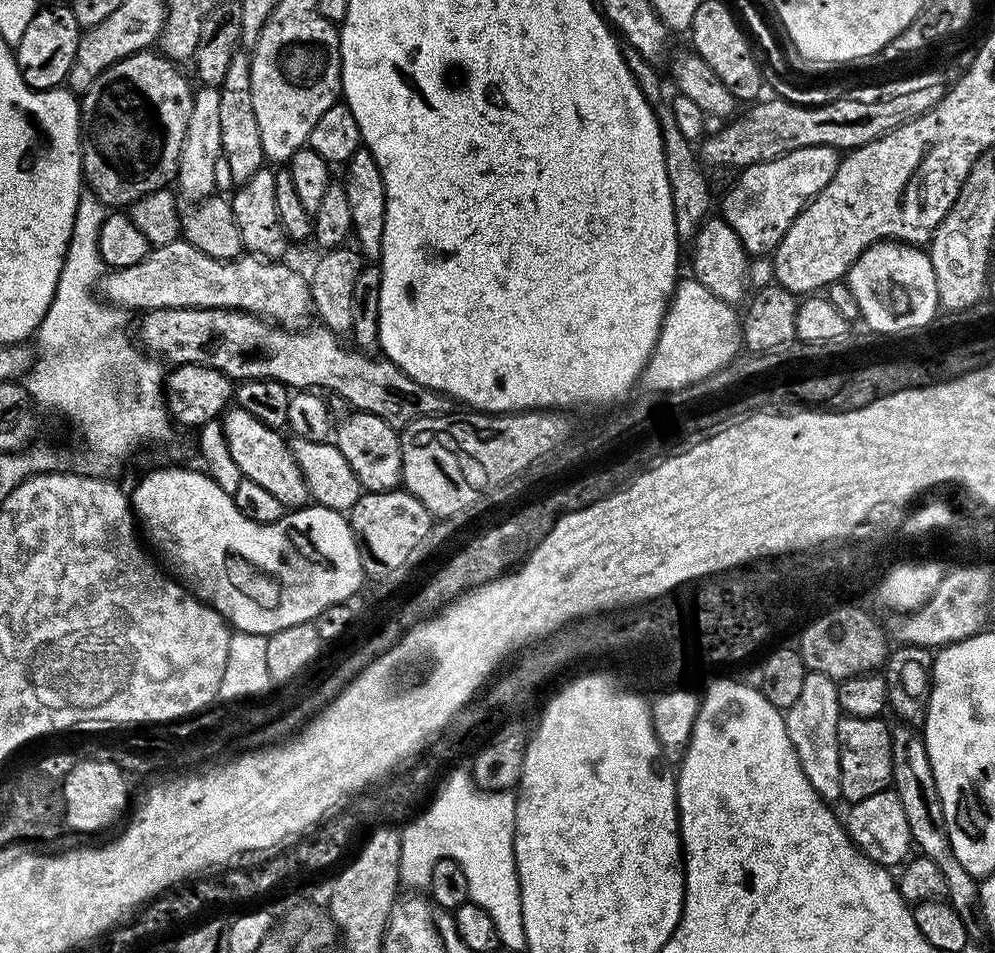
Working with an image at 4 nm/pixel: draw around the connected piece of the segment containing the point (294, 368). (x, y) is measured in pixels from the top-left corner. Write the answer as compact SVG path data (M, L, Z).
M159 308L153 312L143 313L142 320L144 325L140 328L139 343L153 357L164 362L169 360L169 365L172 366L205 364L226 374L233 382L277 380L279 384L287 384L292 390L329 388L349 404L349 409L374 414L397 430L403 430L410 422L423 416L439 416L449 411L450 400L444 393L422 386L387 358L373 358L347 343L340 344L341 339L337 333L331 332L319 322L303 330L293 330L282 328L278 324L252 315L251 312L239 312L233 308Z

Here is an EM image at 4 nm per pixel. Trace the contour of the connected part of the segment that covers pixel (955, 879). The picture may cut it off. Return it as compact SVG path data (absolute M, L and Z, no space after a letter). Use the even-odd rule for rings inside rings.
M898 724L892 728L892 781L894 791L899 794L903 810L906 811L913 845L921 855L930 858L938 866L938 870L942 871L947 886L946 898L951 907L958 911L965 922L971 921L978 908L979 885L960 865L952 850L929 754L925 749L923 737L909 725Z

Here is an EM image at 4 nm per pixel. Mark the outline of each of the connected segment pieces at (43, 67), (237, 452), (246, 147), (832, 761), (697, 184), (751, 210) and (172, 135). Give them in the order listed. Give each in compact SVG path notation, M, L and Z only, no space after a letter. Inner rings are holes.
M67 3L52 4L49 8L37 7L34 18L30 18L30 26L26 26L22 33L22 42L14 45L14 55L24 81L39 92L61 87L67 81L70 66L74 66L81 31L78 18L74 18Z
M235 406L229 407L223 413L222 423L230 455L234 458L243 479L258 482L258 486L270 490L270 494L274 494L274 498L278 498L278 502L282 502L285 509L295 510L309 503L306 478L302 476L302 470L294 458L289 441L284 441L277 429L258 422L256 418L246 414L246 410Z
M237 50L230 60L226 77L220 86L222 154L228 160L235 187L240 187L265 165L262 138L259 137L258 122L255 121L253 99L250 89L251 57L244 50Z
M809 672L802 685L802 695L784 712L790 742L798 754L802 774L826 802L839 801L842 790L842 770L838 766L838 722L841 718L838 684L826 674Z
M625 47L623 49L624 61L632 77L638 82L638 90L646 98L652 108L656 120L660 124L660 137L664 143L664 161L666 162L666 178L670 182L670 198L674 202L674 222L676 232L681 241L691 242L696 238L696 231L709 219L714 193L710 183L709 173L702 163L693 141L683 136L678 130L678 121L674 118L674 110L669 93L664 93L664 80L656 73L657 65L651 60L645 60L638 54L638 50Z
M806 146L773 160L752 164L737 175L736 184L723 193L722 218L732 227L749 257L775 253L798 214L834 178L841 153L830 146Z
M145 50L135 52L110 66L110 70L102 70L98 78L83 93L80 100L80 166L82 169L82 180L87 191L95 194L100 201L112 210L124 210L142 199L146 194L157 192L160 188L168 188L175 181L178 170L178 158L182 154L182 138L186 138L186 126L190 126L190 110L192 109L192 98L194 95L194 84L184 77L184 72L179 63L168 59L167 56L156 50Z

